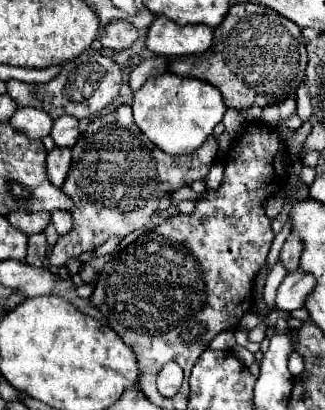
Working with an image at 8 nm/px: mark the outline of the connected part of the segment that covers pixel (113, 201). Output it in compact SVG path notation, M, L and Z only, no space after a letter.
M120 105L116 111L96 117L72 147L72 167L62 189L74 201L74 229L58 239L48 255L50 263L64 267L70 257L94 251L108 237L126 237L142 229L168 191L206 179L216 149L216 139L210 135L202 147L190 155L166 155L136 127L130 105Z

